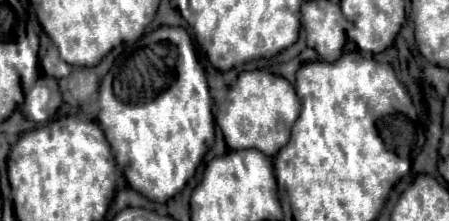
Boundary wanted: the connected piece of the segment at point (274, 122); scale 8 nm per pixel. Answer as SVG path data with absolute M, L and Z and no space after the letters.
M244 71L230 87L226 101L216 111L216 123L230 149L258 149L274 157L290 139L290 129L300 113L294 87L270 71Z

